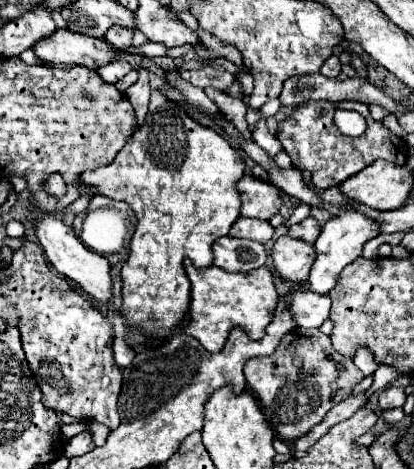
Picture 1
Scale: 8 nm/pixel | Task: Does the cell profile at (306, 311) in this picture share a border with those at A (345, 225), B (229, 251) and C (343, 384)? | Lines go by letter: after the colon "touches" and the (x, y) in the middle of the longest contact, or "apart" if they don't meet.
A: touches (311, 291)
B: apart
C: touches (306, 328)

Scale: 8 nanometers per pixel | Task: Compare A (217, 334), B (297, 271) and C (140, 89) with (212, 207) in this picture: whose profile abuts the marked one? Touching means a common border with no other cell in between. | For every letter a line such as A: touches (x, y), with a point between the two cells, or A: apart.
A: touches (190, 297)
B: apart
C: touches (146, 113)

